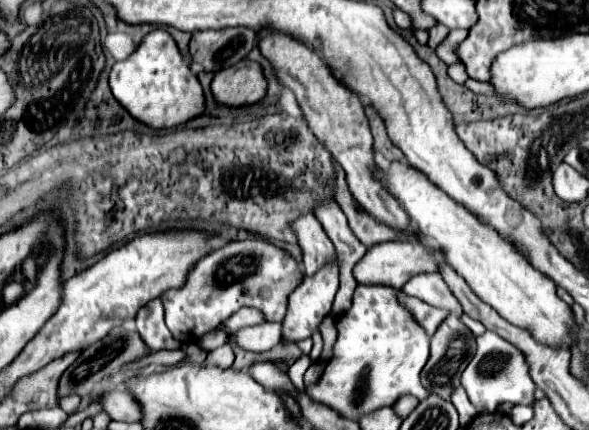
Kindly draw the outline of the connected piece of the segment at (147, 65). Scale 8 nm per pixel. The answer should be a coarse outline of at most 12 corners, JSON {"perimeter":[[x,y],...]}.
{"perimeter":[[164,29],[110,69],[138,121],[176,127],[204,111],[198,77]]}

